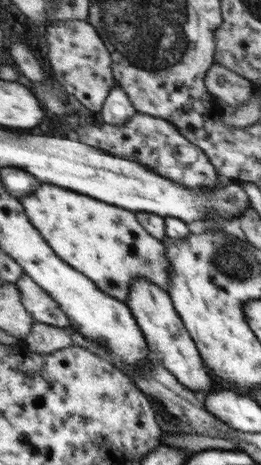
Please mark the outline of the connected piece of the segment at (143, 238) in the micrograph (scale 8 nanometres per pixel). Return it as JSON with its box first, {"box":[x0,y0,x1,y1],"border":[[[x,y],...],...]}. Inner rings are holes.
{"box":[22,184,172,302],"border":[[[54,184],[40,186],[22,201],[28,208],[27,215],[32,218],[32,224],[36,224],[36,229],[40,228],[40,233],[44,232],[44,239],[52,244],[56,254],[91,277],[110,296],[128,302],[136,277],[146,277],[170,292],[168,279],[172,262],[168,260],[168,248],[143,228],[137,213]]]}

